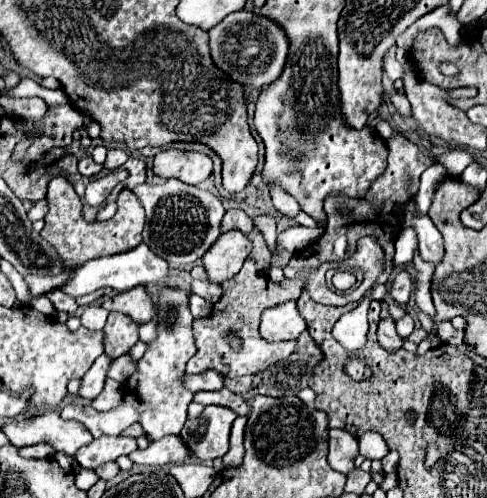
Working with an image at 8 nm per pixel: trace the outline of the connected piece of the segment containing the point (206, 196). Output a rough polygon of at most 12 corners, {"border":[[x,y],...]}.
{"border":[[179,179],[137,185],[143,243],[193,265],[221,235],[225,209]]}

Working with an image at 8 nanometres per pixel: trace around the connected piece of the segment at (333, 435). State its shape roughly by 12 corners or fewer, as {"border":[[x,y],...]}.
{"border":[[345,429],[329,431],[329,465],[355,469],[357,439]]}

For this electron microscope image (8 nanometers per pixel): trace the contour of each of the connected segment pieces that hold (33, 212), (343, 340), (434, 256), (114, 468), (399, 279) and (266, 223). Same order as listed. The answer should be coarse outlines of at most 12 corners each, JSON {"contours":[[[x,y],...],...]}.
{"contours":[[[46,199],[33,203],[28,212],[31,222],[43,219],[49,209]],[[385,285],[373,287],[359,305],[341,315],[333,337],[351,353],[367,343],[368,309]],[[407,201],[403,223],[419,237],[419,255],[437,265],[443,259],[443,237],[429,217],[413,217]],[[115,461],[95,469],[101,479],[113,479],[121,469]],[[407,271],[395,277],[391,295],[405,305],[413,293],[413,277]],[[255,215],[253,223],[263,233],[271,255],[275,254],[278,235],[276,222]]]}

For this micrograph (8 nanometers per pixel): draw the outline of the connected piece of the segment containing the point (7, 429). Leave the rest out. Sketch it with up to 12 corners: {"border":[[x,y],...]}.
{"border":[[59,411],[15,419],[1,431],[15,447],[49,443],[75,457],[87,427]]}

